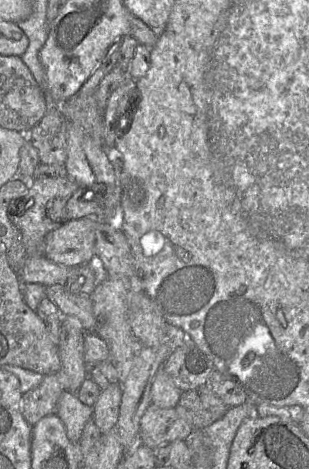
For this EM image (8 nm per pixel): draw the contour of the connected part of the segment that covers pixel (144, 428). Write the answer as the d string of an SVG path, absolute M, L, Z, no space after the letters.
M150 404L141 418L139 428L139 443L154 449L158 446L166 446L177 440L186 440L192 432L190 424L179 415L176 408L160 408Z

